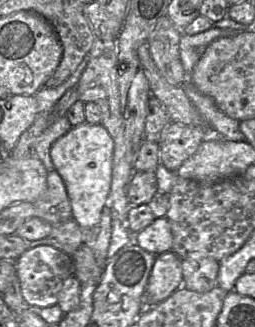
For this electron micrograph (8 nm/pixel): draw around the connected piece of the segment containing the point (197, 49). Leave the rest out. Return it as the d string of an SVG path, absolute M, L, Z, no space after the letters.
M215 26L195 35L182 33L179 43L179 51L181 63L186 72L187 79L189 79L194 66L197 64L210 43L218 38L234 36L237 33L239 33L238 30L220 29Z

